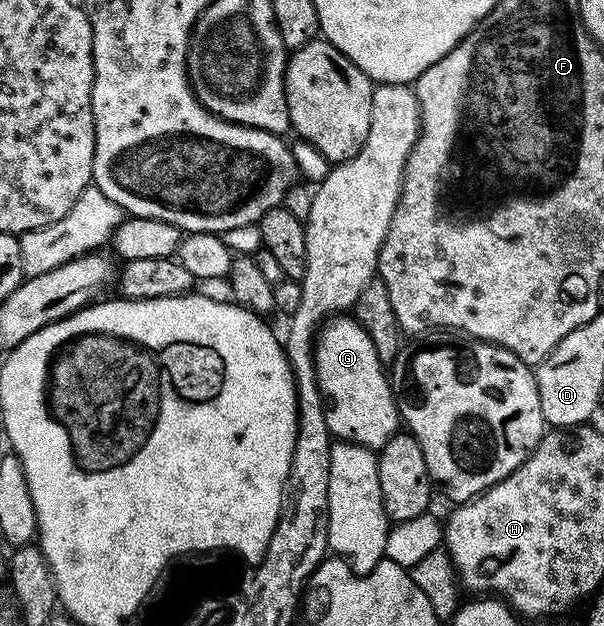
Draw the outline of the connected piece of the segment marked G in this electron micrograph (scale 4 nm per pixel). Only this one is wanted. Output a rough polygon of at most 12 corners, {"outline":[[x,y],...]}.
{"outline":[[356,319],[316,333],[337,441],[378,450],[401,427],[389,373]]}

